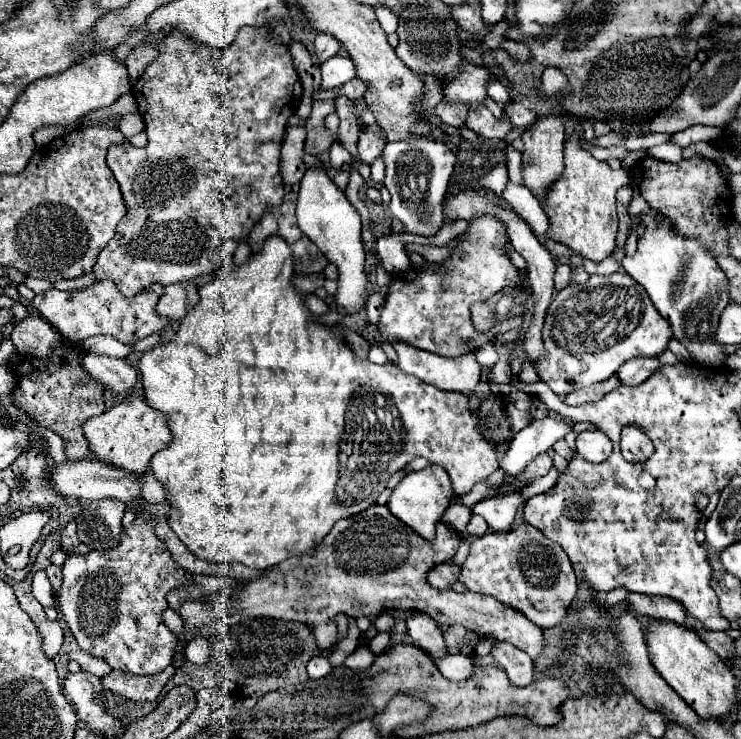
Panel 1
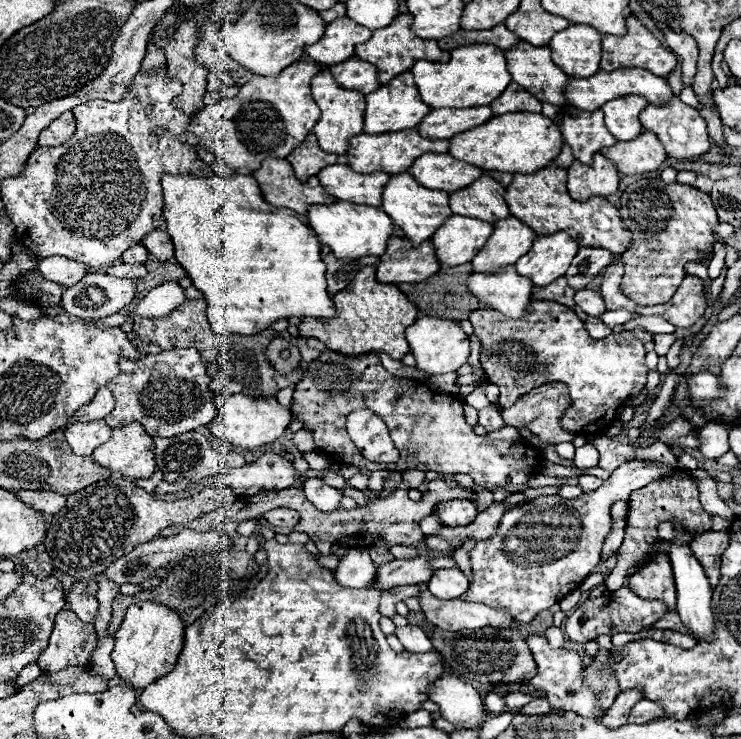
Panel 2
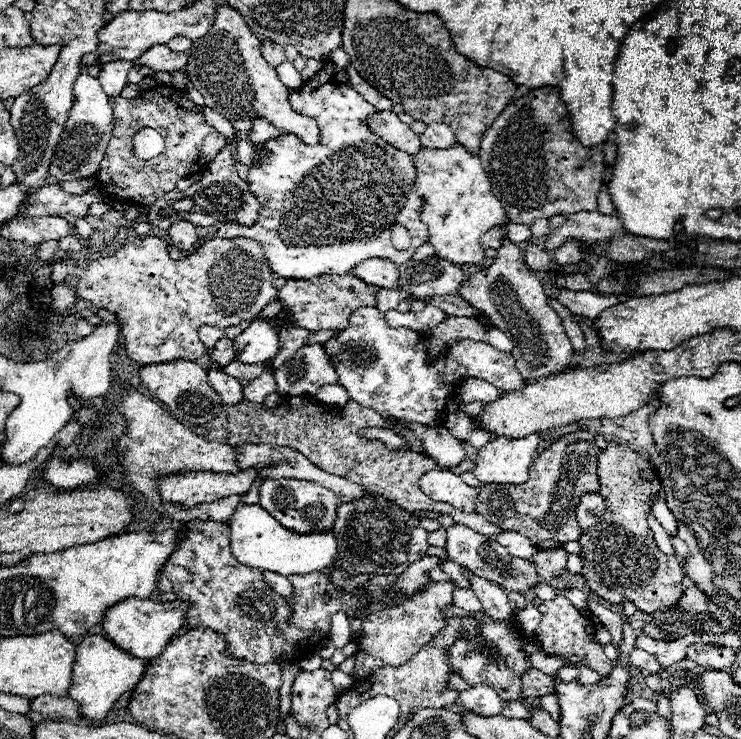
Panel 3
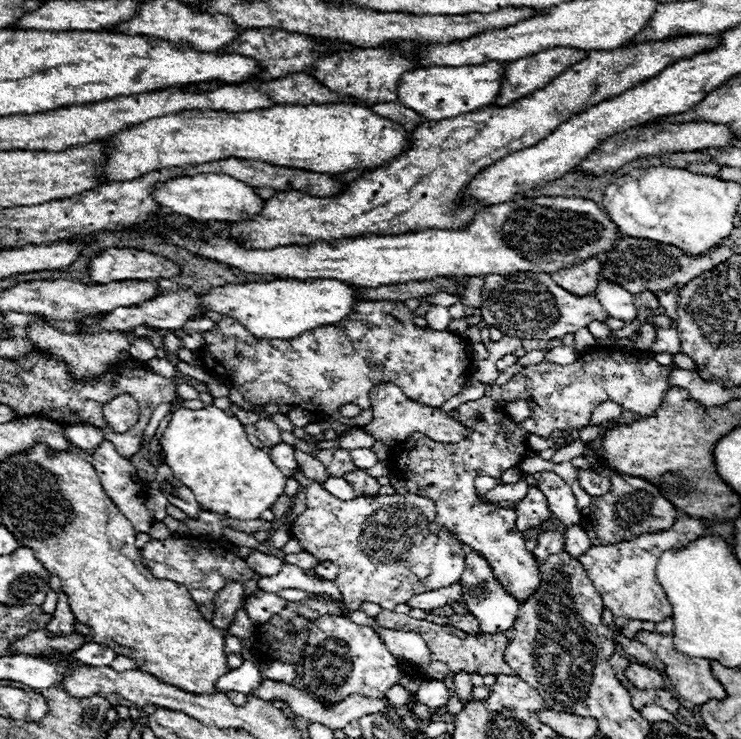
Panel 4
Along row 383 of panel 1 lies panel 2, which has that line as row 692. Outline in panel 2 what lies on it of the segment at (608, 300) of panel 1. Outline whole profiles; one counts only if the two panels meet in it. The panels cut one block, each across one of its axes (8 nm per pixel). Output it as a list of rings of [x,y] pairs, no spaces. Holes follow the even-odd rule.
[[[530,634],[526,638],[528,648],[532,650],[532,656],[536,660],[538,666],[538,674],[530,680],[534,684],[534,688],[544,690],[546,698],[550,702],[552,708],[556,710],[568,710],[568,712],[576,712],[578,716],[590,718],[590,720],[602,720],[602,716],[606,716],[604,710],[598,708],[598,694],[584,682],[584,660],[582,660],[582,652],[576,650],[566,650],[566,648],[550,648],[548,640],[544,634],[536,636]]]

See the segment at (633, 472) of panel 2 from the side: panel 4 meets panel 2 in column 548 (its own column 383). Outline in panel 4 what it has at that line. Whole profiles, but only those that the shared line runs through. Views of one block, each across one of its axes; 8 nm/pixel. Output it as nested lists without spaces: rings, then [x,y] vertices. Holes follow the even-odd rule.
[[[312,482],[306,486],[306,504],[306,510],[290,524],[292,538],[320,562],[328,560],[340,568],[334,582],[350,608],[358,610],[362,602],[374,602],[392,610],[414,594],[446,588],[462,576],[466,548],[436,522],[436,506],[424,496],[340,500],[322,484]]]

